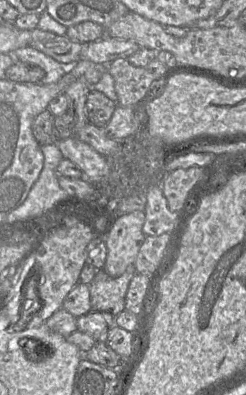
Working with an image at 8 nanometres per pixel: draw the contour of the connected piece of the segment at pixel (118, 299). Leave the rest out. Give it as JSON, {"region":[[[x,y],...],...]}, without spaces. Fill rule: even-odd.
{"region":[[[134,264],[119,277],[111,277],[103,269],[98,270],[89,284],[91,310],[107,312],[114,317],[125,310],[125,296],[135,274]]]}

